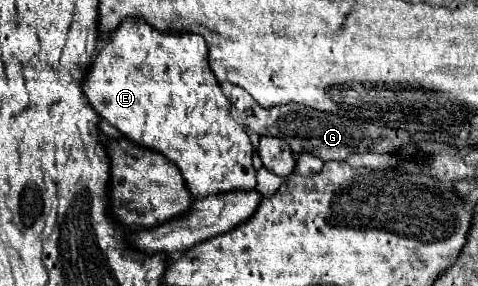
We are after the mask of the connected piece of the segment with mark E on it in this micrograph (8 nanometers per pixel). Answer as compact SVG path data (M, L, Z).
M124 19L98 51L98 57L86 75L84 91L96 113L130 141L150 147L174 161L196 199L256 187L256 169L252 167L254 147L244 127L234 121L230 101L214 75L210 75L210 67L206 67L206 41L200 35L166 35L154 31L148 23L142 23L142 19Z

